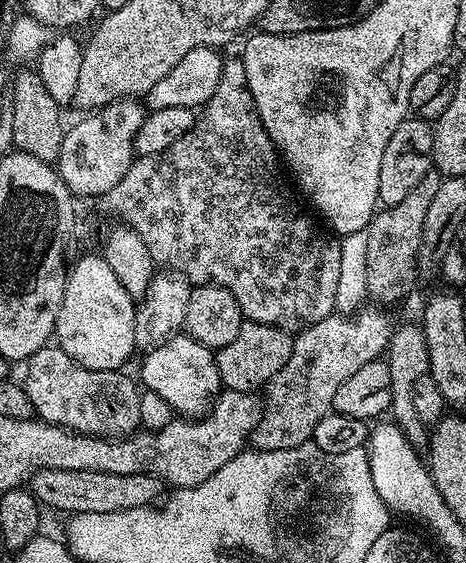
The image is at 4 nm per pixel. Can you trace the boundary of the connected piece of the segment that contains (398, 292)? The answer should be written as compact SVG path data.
M429 169L422 181L403 201L380 209L369 224L367 238L367 295L375 304L388 306L401 301L413 288L419 276L417 256L421 246L423 223L434 195L442 182L437 169Z

